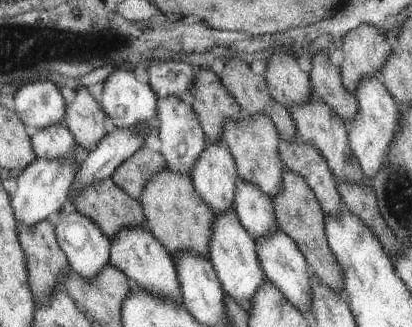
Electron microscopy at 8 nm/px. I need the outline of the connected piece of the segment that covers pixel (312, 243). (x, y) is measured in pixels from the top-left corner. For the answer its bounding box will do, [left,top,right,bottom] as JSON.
[271,169,344,294]

